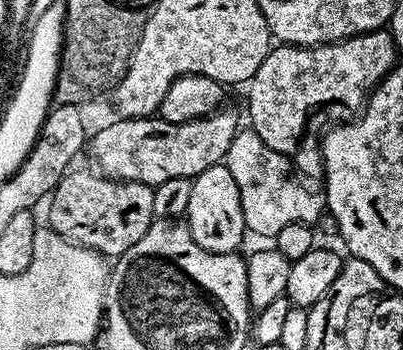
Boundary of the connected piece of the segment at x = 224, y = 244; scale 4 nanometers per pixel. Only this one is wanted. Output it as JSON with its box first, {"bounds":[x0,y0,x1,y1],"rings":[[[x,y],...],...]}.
{"bounds":[185,164,248,254],"rings":[[[225,164],[205,168],[196,178],[191,179],[193,192],[189,195],[189,208],[185,221],[193,240],[205,252],[233,254],[240,249],[243,234],[248,233],[245,216],[241,212],[241,192],[237,192],[237,180]]]}

